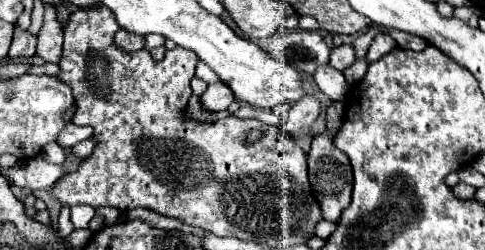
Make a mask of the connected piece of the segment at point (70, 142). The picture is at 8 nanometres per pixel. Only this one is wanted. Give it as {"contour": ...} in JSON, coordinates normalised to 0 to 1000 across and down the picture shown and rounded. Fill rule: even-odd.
{"contour":[[[142,488],[142,504],[134,504],[134,520],[126,520],[126,536],[118,544],[118,576],[126,576],[130,592],[146,592],[188,544],[192,544],[188,504],[159,504],[159,496]]]}

